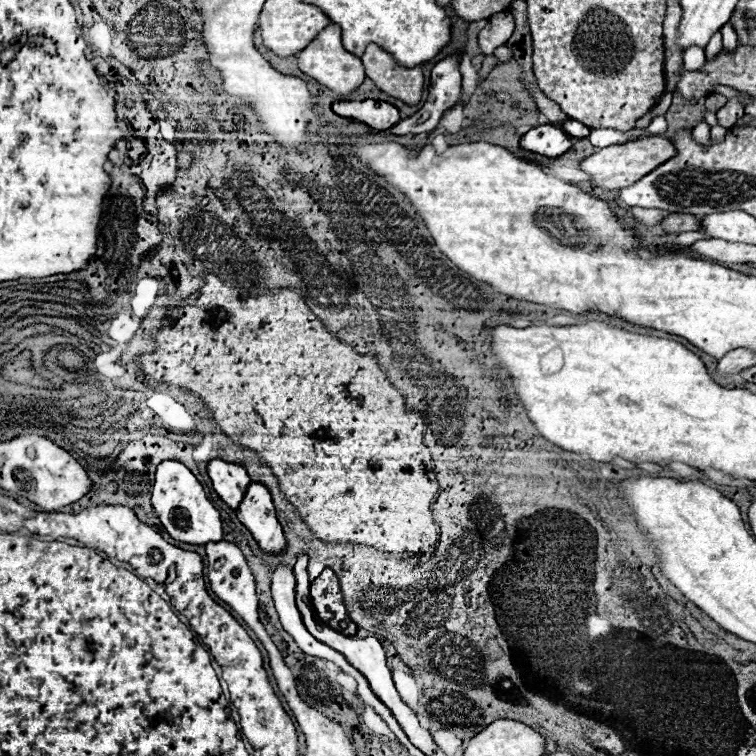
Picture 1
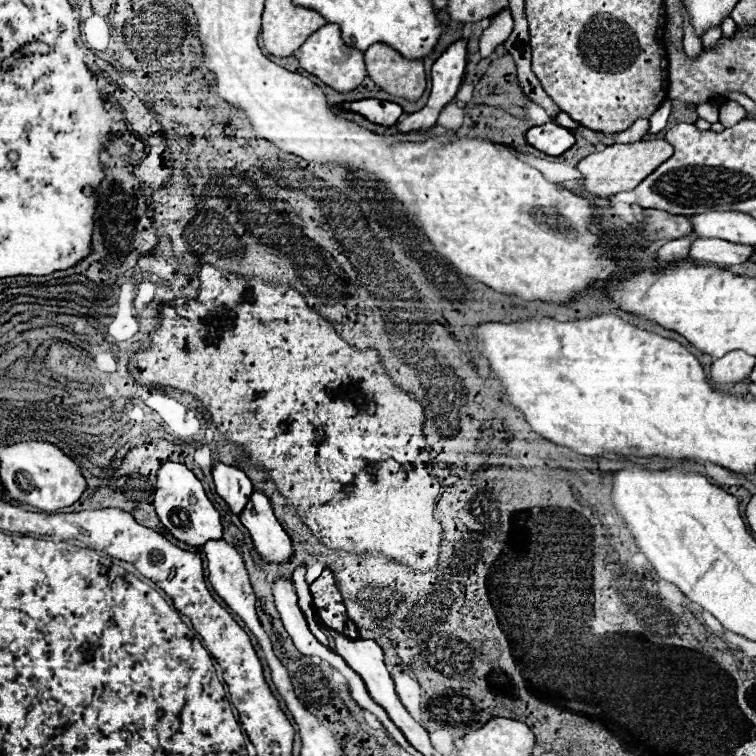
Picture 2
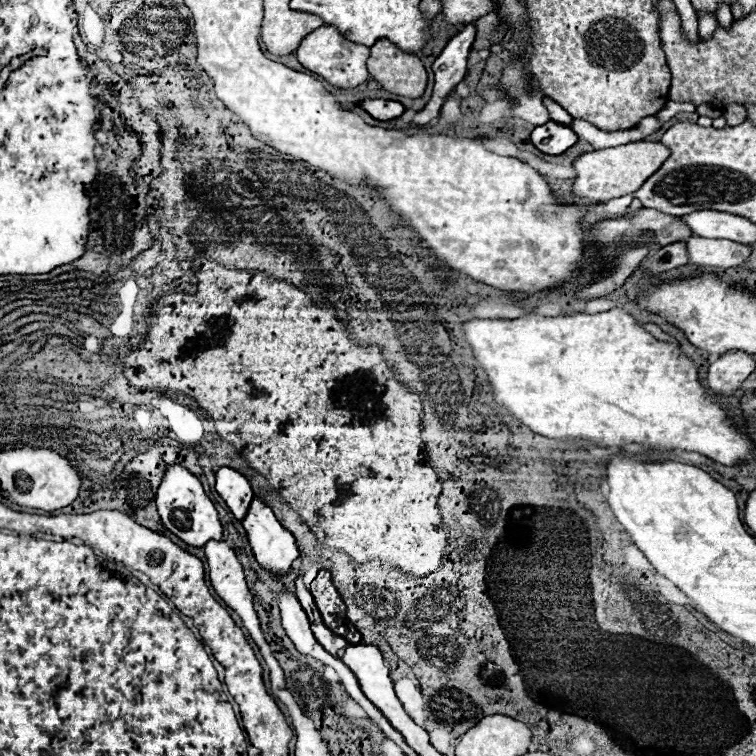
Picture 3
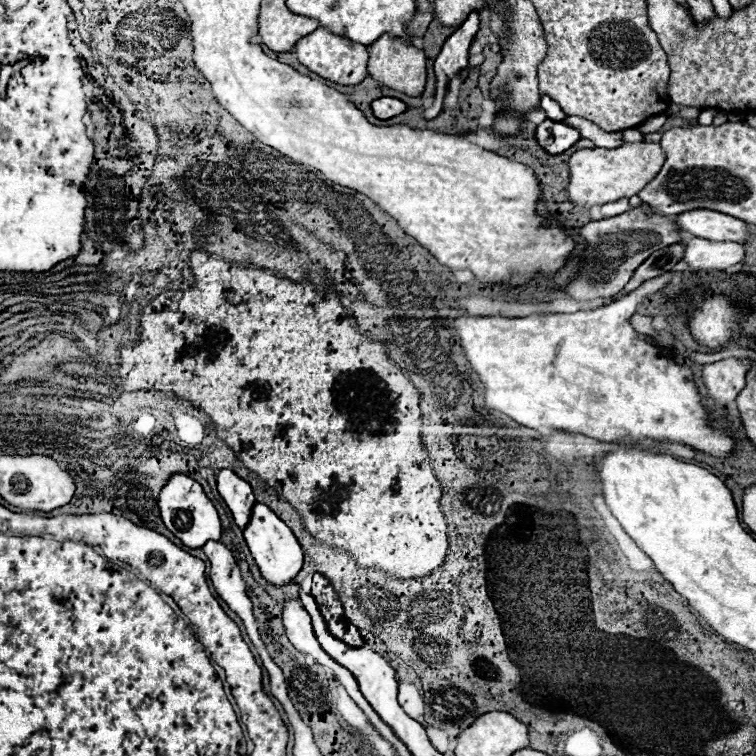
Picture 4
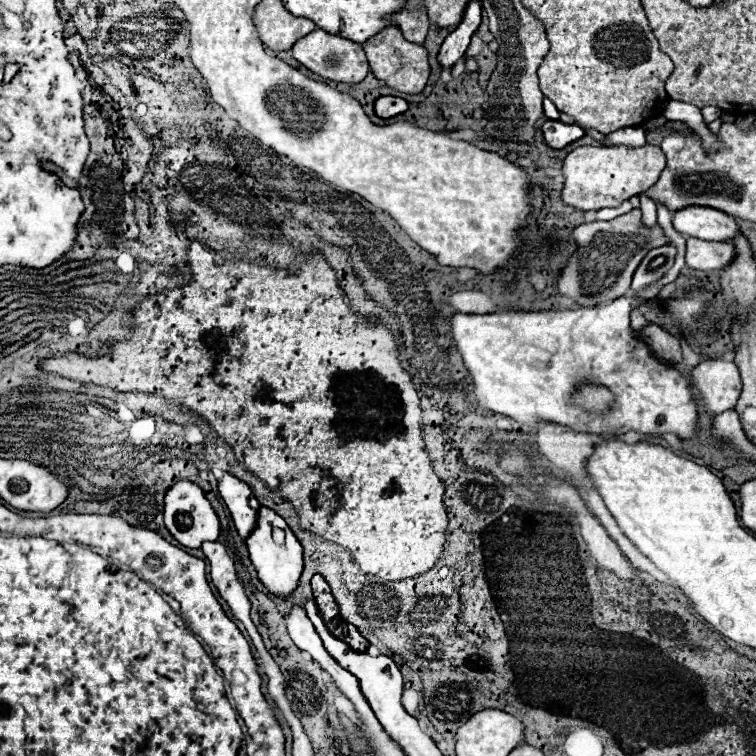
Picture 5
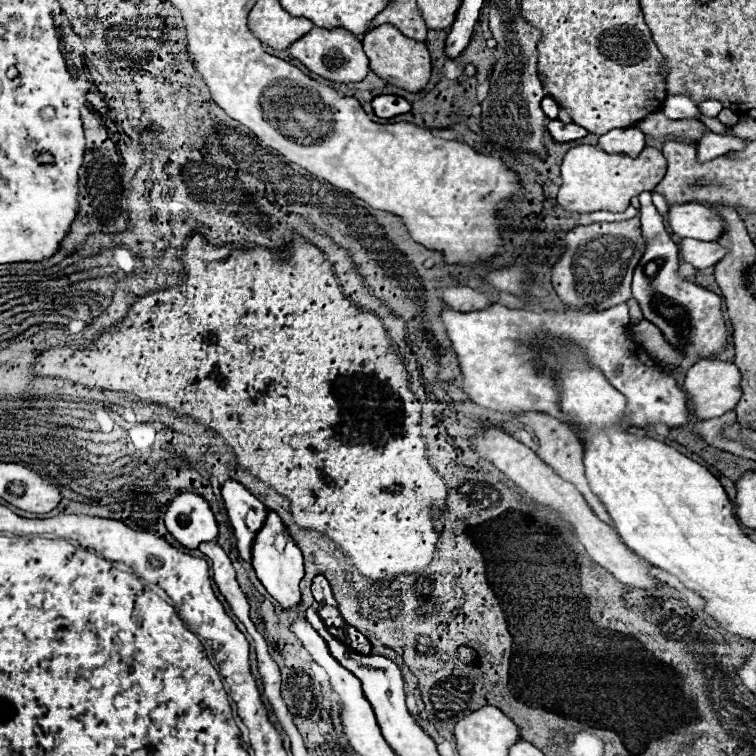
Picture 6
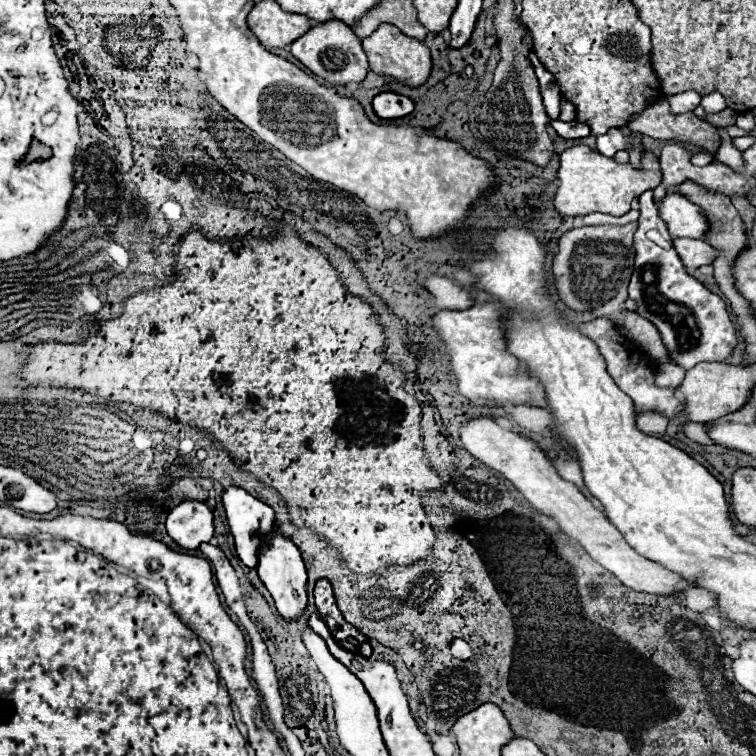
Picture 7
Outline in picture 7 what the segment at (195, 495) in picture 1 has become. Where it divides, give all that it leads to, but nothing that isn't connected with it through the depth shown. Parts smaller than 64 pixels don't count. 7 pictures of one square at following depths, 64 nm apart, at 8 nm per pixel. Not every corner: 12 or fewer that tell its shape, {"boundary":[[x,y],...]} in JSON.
{"boundary":[[184,500],[168,512],[166,530],[196,550],[214,536],[212,510]]}

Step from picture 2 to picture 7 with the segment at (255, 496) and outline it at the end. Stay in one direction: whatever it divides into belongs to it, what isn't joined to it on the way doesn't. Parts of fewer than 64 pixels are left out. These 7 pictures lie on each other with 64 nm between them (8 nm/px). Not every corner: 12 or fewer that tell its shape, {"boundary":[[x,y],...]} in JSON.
{"boundary":[[264,536],[258,576],[286,620],[306,608],[306,568],[296,544]]}

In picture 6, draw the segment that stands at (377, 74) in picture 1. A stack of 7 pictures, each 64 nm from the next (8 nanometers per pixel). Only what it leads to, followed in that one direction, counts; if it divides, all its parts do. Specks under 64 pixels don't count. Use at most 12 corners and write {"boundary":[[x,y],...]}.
{"boundary":[[382,24],[362,40],[370,70],[420,92],[430,78],[428,48]]}

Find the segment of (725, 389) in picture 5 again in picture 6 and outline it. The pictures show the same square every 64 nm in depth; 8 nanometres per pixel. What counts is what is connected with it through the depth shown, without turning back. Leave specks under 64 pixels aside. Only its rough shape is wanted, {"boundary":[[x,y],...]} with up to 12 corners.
{"boundary":[[700,360],[686,372],[698,420],[734,410],[742,396],[740,370]]}

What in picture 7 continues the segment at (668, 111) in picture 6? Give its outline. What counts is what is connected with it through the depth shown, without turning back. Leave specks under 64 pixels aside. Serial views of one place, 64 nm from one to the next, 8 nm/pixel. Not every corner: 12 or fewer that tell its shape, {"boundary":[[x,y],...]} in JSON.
{"boundary":[[696,92],[670,96],[670,112],[692,112],[700,104]]}

